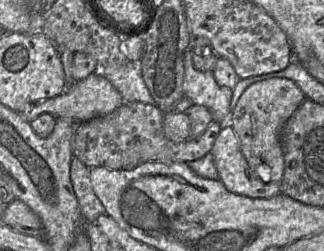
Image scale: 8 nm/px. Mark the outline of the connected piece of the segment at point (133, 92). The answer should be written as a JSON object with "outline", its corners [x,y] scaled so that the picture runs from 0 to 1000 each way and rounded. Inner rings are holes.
{"outline":[[[398,243],[380,267],[302,271],[299,287],[346,331],[386,406],[478,414],[444,327],[432,243]]]}

